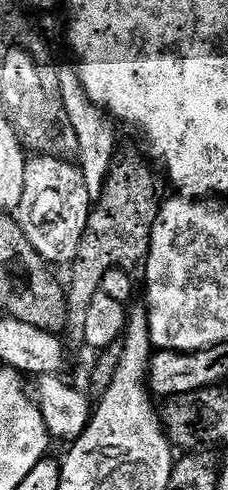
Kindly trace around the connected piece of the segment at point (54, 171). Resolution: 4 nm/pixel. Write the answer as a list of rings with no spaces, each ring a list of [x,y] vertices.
[[[35,155],[25,166],[24,186],[30,206],[22,225],[33,248],[52,266],[77,259],[92,207],[81,169],[61,157]]]

